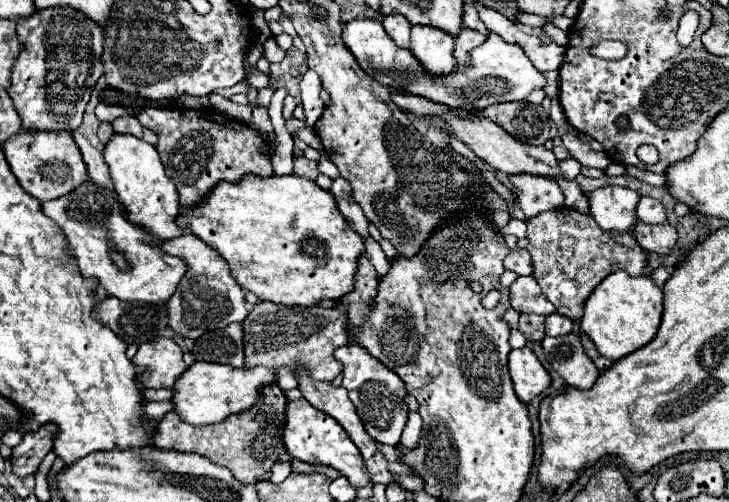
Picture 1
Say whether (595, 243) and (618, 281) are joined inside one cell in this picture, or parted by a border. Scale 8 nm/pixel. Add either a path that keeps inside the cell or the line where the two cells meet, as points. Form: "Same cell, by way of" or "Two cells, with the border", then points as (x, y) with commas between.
Two cells, with the border (578, 323), (583, 317), (585, 300), (609, 274), (617, 270), (624, 270), (631, 276), (642, 276), (646, 273)

